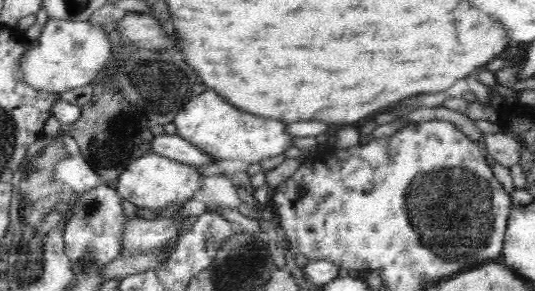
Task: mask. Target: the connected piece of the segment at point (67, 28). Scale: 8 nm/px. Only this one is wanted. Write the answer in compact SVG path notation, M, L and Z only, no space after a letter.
M48 18L40 36L20 61L20 72L26 84L50 92L64 93L88 85L111 56L110 40L102 26L88 20Z

